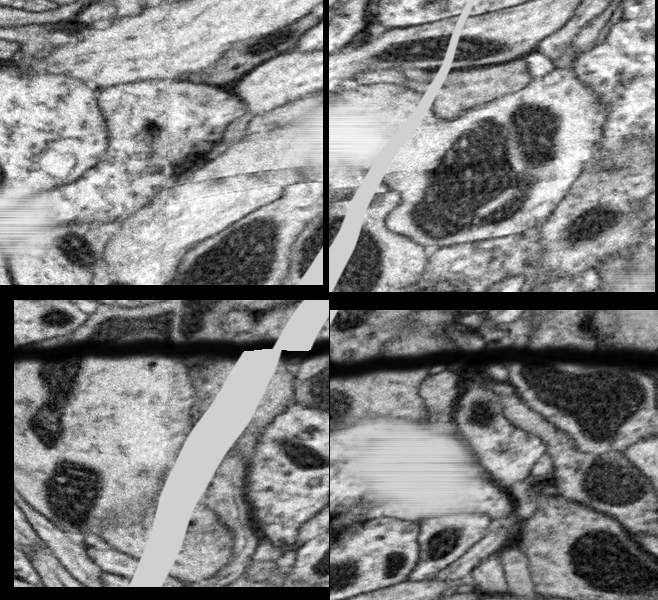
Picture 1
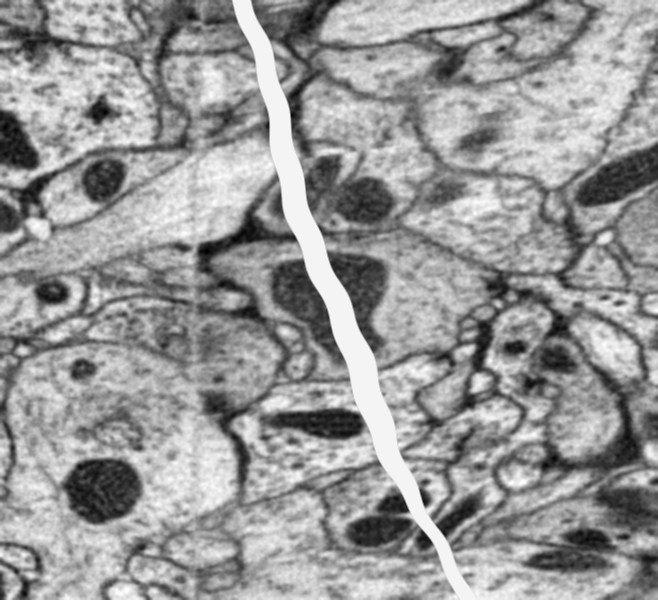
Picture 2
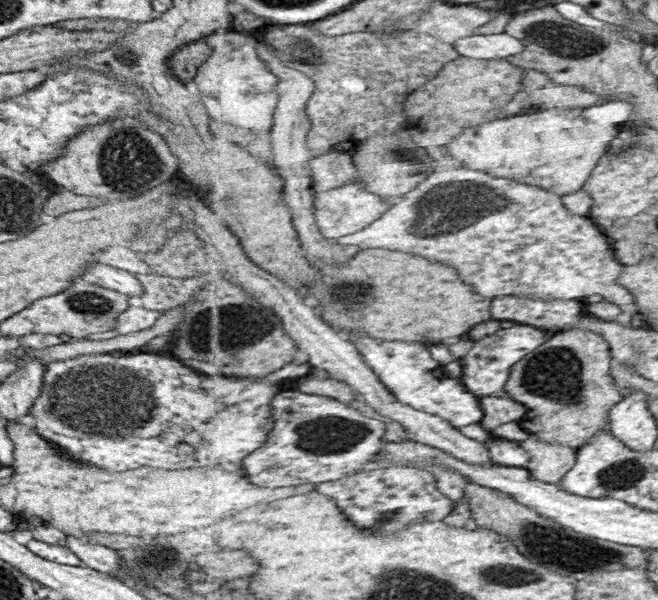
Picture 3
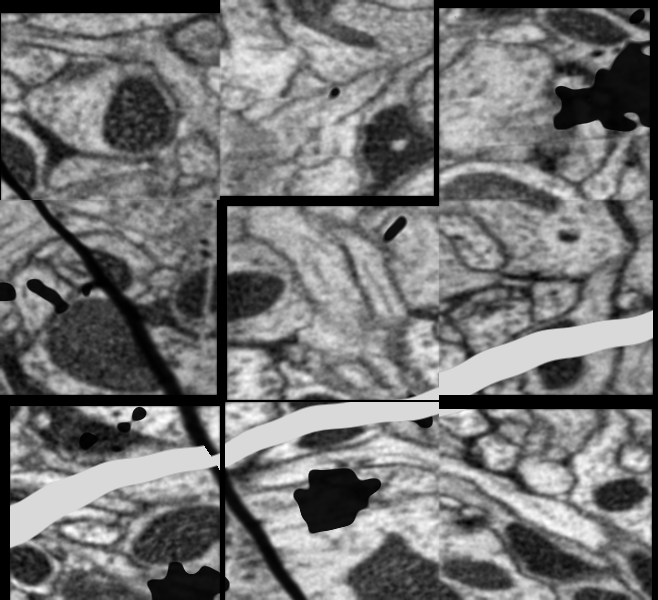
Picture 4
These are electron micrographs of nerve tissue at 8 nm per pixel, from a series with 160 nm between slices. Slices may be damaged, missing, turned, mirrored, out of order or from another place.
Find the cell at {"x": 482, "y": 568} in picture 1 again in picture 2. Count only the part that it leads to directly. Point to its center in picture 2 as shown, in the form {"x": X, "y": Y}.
{"x": 518, "y": 476}

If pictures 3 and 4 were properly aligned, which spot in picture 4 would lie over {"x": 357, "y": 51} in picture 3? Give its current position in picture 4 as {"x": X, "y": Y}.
{"x": 374, "y": 23}

